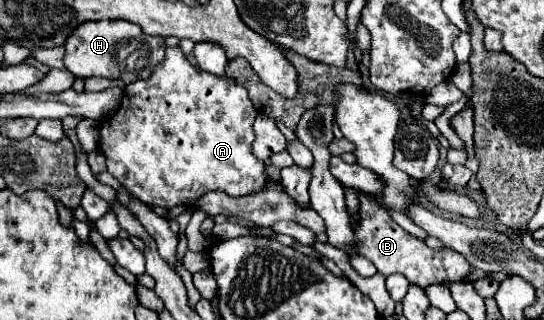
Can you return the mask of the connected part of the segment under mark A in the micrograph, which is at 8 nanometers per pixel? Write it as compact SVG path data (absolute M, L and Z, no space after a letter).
M168 47L164 61L154 67L148 79L138 79L124 87L120 109L100 125L98 147L108 159L108 173L148 205L172 209L174 205L188 203L188 199L196 199L196 195L214 189L224 191L230 197L252 195L278 183L278 179L272 179L266 173L264 161L252 153L252 143L256 139L252 125L256 115L258 111L242 85L226 75L212 75L196 69L180 47Z

